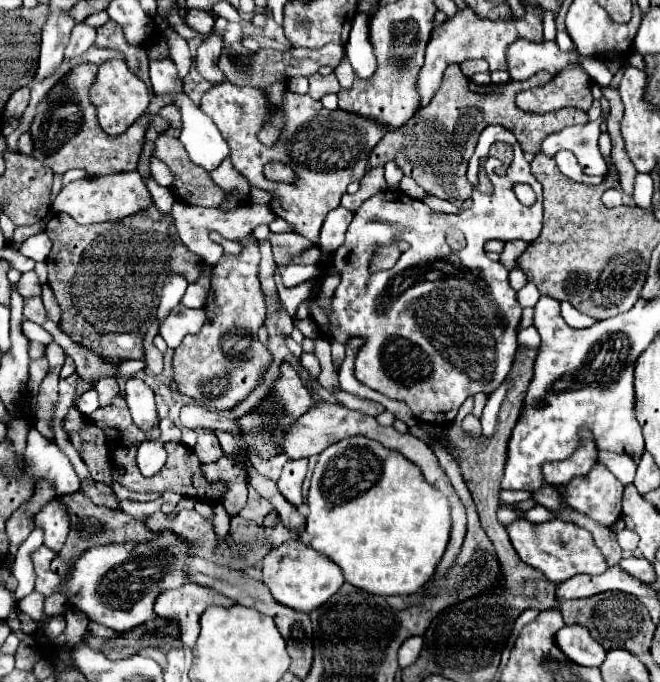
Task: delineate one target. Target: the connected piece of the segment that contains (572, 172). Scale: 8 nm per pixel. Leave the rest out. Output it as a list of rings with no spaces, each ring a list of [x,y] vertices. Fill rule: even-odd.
[[[560,150],[560,152],[556,154],[556,164],[558,164],[560,172],[566,174],[568,178],[572,178],[574,182],[600,184],[600,182],[604,180],[602,176],[588,176],[588,174],[584,174],[582,168],[580,168],[580,164],[578,164],[578,160],[576,160],[576,156],[574,156],[572,152],[568,152],[568,150]]]

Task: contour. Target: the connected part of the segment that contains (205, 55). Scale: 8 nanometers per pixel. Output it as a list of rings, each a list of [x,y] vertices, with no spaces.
[[[212,32],[210,38],[200,44],[198,54],[196,54],[196,68],[202,74],[202,78],[208,80],[210,84],[220,84],[226,80],[218,68],[220,50],[222,50],[222,40],[220,40],[220,36],[216,36]]]

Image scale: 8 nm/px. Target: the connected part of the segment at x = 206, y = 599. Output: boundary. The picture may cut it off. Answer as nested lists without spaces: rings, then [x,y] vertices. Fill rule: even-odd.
[[[186,584],[178,590],[164,590],[154,604],[154,612],[160,618],[176,620],[184,648],[192,648],[198,636],[198,618],[206,610],[206,606],[212,604],[232,606],[234,602],[232,598],[218,594],[210,586]]]

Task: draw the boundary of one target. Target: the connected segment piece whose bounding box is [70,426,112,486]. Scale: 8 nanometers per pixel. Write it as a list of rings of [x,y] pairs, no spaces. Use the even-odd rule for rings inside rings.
[[[90,426],[82,432],[72,434],[72,444],[82,456],[96,482],[112,484],[112,462],[108,462],[108,444],[104,442],[104,432],[98,426]]]

